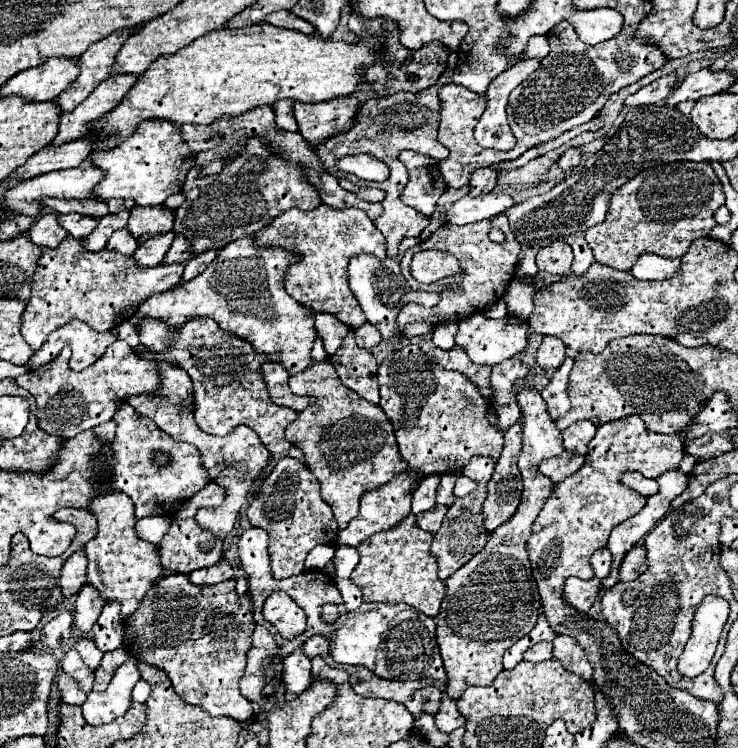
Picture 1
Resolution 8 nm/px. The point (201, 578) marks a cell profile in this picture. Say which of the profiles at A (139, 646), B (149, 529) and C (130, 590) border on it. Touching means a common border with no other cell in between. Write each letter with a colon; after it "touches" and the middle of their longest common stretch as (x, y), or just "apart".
A: touches (206, 586)
B: apart
C: apart

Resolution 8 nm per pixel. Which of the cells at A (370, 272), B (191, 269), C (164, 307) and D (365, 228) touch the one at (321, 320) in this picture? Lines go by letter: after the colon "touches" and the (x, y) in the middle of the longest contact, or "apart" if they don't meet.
A: apart
B: apart
C: touches (313, 326)
D: touches (336, 317)

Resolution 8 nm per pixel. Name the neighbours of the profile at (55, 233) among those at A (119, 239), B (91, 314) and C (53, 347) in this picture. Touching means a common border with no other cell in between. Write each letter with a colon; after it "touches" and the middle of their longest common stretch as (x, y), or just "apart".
A: apart
B: touches (57, 245)
C: apart

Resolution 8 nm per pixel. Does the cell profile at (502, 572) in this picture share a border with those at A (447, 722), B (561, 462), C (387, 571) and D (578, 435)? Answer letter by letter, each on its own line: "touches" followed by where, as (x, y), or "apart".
A: touches (451, 697)
B: touches (548, 458)
C: touches (442, 600)
D: touches (562, 441)

